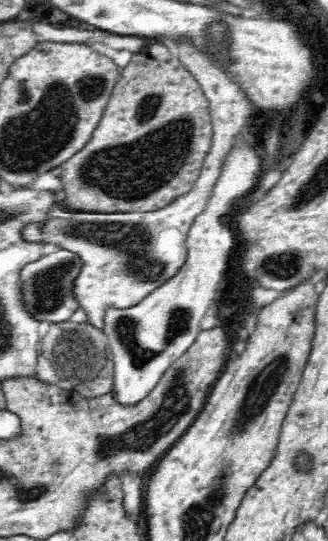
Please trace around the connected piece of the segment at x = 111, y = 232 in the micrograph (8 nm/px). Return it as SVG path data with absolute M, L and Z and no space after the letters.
M180 40L170 44L182 64L190 66L192 76L200 82L204 94L210 100L210 114L214 126L212 150L204 160L202 174L190 194L182 194L170 206L154 212L124 212L124 214L88 214L88 212L70 212L70 216L54 216L54 210L48 212L44 222L28 222L20 228L20 238L28 244L54 244L62 250L74 252L82 260L82 268L72 280L72 298L86 312L88 322L104 332L106 310L124 310L132 308L150 296L158 286L168 282L188 258L188 232L198 216L206 212L208 200L214 186L222 178L222 168L226 166L230 154L236 150L238 142L252 132L250 114L252 102L248 94L238 88L218 66L214 66L190 40Z

